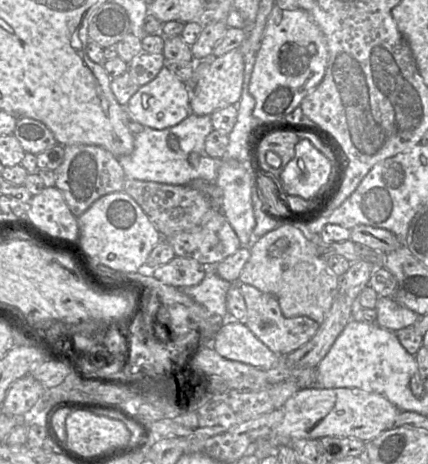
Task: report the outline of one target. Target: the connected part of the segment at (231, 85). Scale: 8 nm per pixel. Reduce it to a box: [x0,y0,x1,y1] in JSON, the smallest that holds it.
[190,48,244,116]

